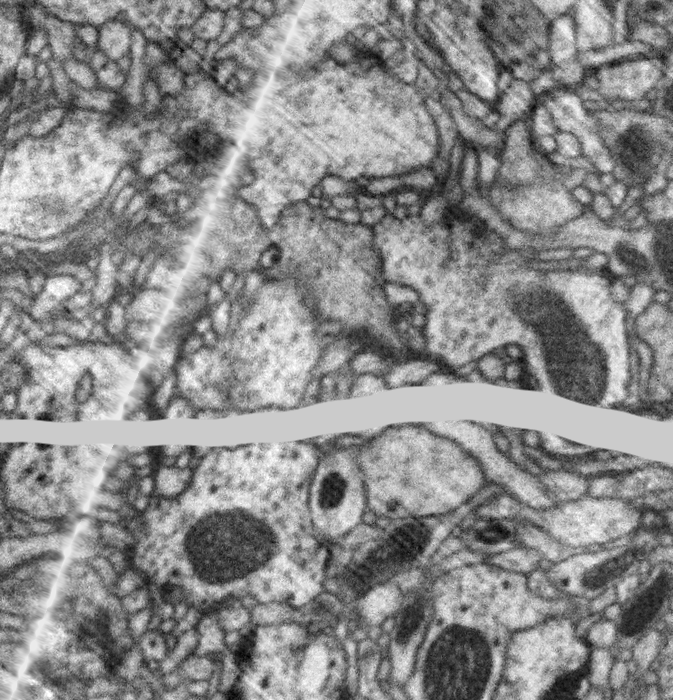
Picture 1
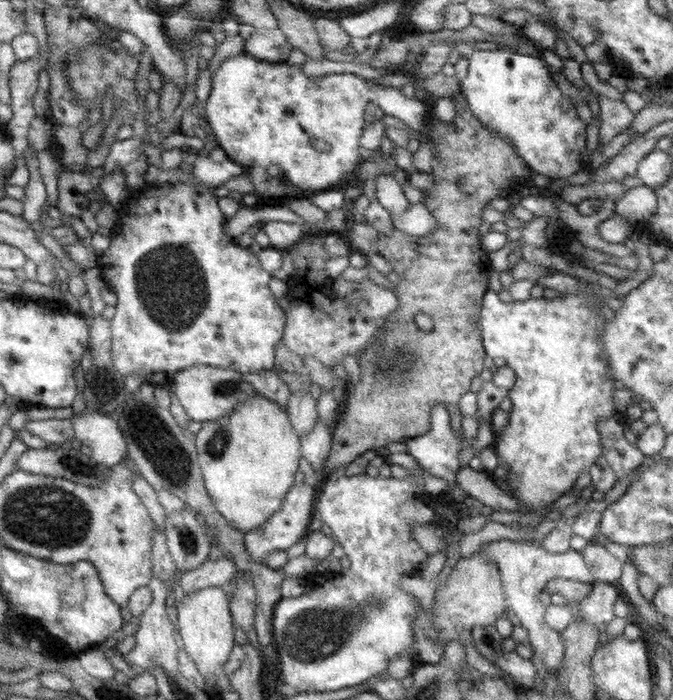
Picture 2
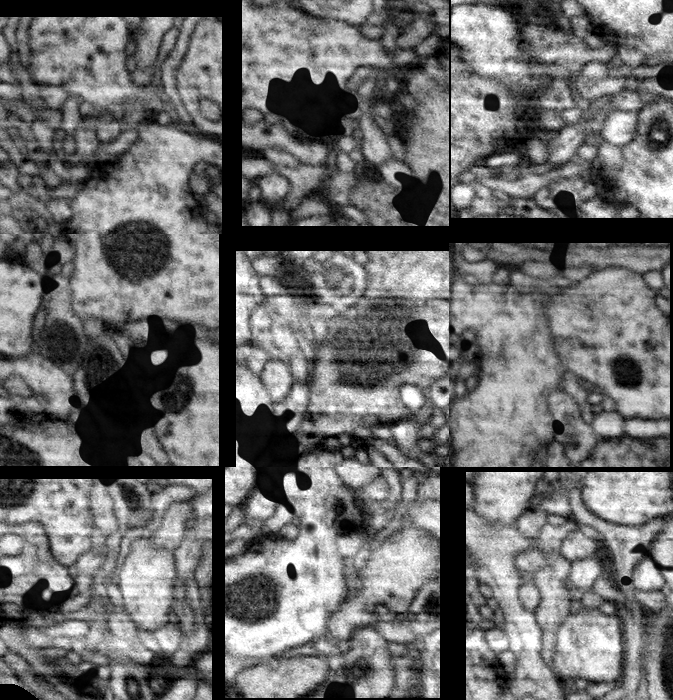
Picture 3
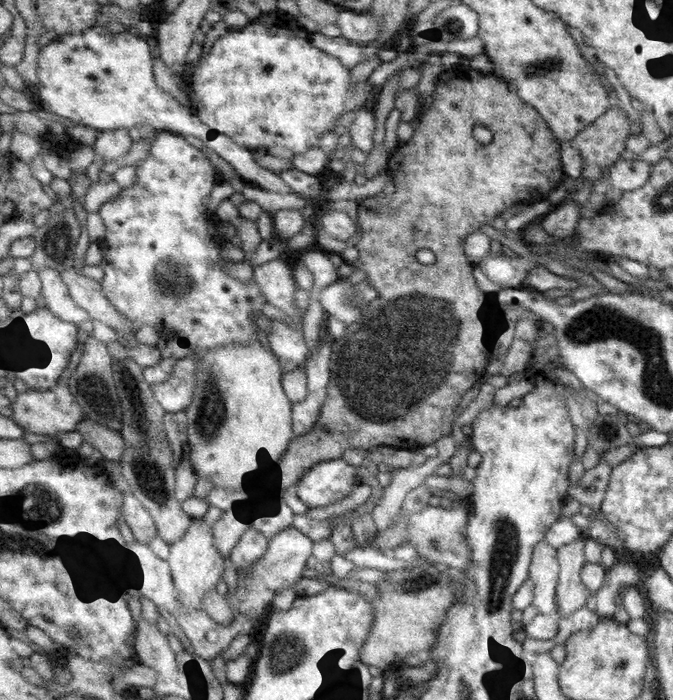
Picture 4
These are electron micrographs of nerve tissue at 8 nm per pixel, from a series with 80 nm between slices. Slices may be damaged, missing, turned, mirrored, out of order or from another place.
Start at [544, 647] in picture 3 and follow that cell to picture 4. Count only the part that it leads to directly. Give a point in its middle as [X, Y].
[570, 594]

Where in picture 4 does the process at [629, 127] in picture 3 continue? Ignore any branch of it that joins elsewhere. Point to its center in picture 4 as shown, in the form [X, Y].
[627, 175]

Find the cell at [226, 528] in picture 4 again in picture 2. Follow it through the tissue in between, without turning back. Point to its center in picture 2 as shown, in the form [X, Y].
[216, 573]

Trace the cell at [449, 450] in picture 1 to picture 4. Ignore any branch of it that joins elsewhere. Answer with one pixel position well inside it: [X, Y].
[240, 423]

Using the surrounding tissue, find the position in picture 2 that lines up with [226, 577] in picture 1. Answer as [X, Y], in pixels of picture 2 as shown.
[139, 285]

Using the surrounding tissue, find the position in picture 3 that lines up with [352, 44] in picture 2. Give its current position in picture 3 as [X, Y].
[346, 0]

